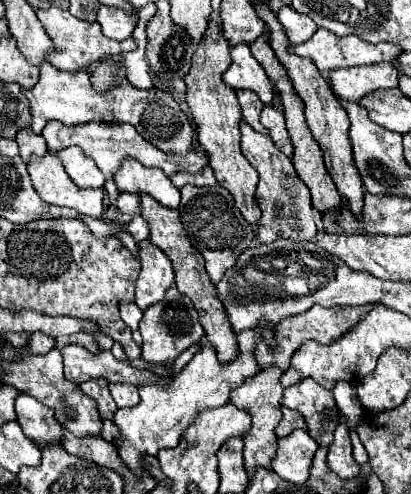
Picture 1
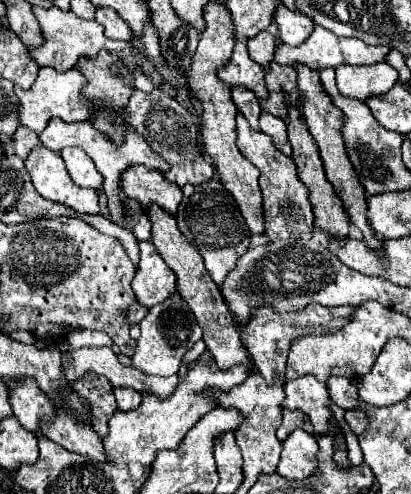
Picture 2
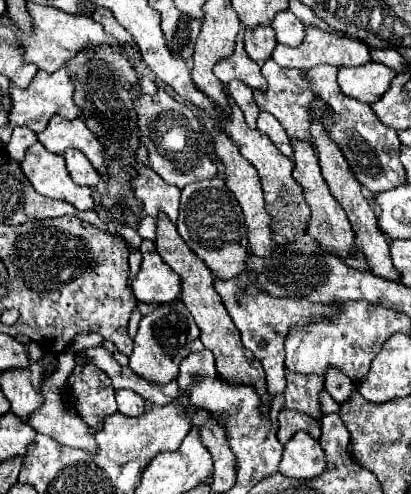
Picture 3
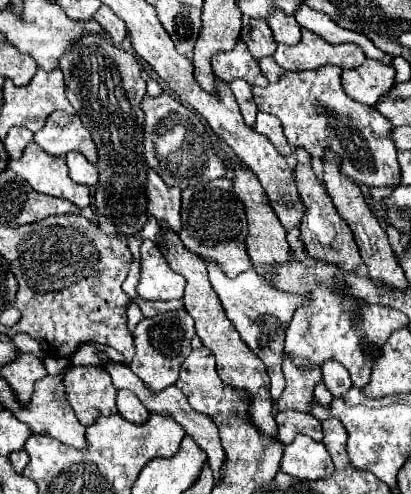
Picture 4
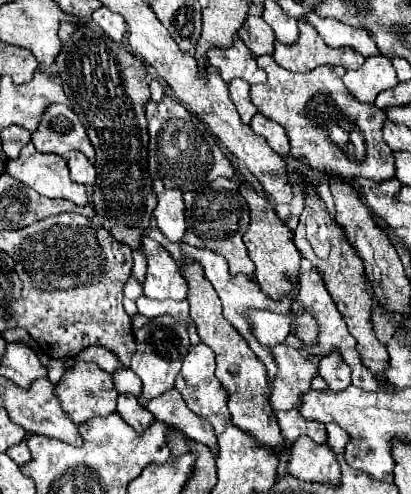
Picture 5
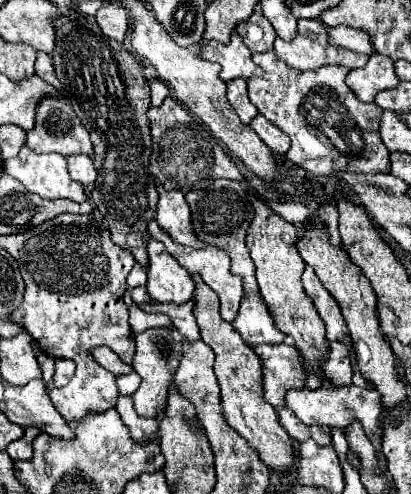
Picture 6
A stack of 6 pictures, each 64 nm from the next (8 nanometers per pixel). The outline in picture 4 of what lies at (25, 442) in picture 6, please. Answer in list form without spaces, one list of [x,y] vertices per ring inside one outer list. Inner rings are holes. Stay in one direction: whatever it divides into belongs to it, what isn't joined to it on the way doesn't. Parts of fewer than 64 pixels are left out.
[[[20,450],[20,452],[12,452],[10,454],[10,464],[12,464],[12,468],[14,468],[14,472],[22,472],[24,470],[24,466],[28,464],[28,454],[24,452],[24,450]]]

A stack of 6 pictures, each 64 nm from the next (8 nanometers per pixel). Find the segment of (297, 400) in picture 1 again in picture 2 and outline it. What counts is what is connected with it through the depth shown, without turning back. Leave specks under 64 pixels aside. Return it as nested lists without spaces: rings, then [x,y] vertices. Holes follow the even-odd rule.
[[[302,376],[300,380],[286,382],[284,392],[286,392],[286,398],[282,406],[290,410],[302,410],[310,418],[310,424],[314,426],[316,436],[326,436],[330,432],[330,420],[334,418],[334,414],[330,410],[330,394],[328,394],[326,384],[320,384],[314,376]]]

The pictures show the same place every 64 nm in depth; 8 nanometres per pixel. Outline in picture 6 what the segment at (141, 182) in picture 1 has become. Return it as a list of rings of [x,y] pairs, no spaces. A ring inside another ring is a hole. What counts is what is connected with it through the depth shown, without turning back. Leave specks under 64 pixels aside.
[[[162,184],[156,186],[160,194],[158,210],[156,210],[156,222],[168,236],[178,242],[192,248],[206,248],[206,244],[200,244],[196,236],[192,236],[192,222],[190,222],[190,208],[184,200],[184,194],[180,190],[164,190]]]

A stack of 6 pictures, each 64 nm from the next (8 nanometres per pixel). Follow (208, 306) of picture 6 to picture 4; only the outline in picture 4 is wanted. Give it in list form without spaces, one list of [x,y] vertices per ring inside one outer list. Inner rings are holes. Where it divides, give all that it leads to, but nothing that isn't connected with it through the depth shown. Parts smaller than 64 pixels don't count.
[[[162,226],[160,238],[162,240],[158,242],[158,246],[160,246],[164,258],[168,260],[170,268],[186,278],[186,288],[184,288],[182,300],[184,300],[186,310],[190,312],[190,316],[196,322],[196,332],[198,332],[202,344],[206,348],[210,348],[212,354],[216,356],[216,370],[218,370],[220,380],[224,384],[232,386],[232,388],[248,392],[250,394],[250,420],[254,422],[254,426],[260,428],[260,432],[276,436],[278,426],[276,426],[276,420],[274,420],[274,414],[272,414],[272,398],[270,398],[270,392],[268,392],[268,374],[264,372],[264,364],[260,364],[260,358],[240,340],[240,334],[236,332],[234,324],[226,318],[224,308],[222,308],[218,296],[216,296],[216,292],[210,286],[204,260],[200,256],[188,252],[184,248],[182,240],[178,238],[178,234],[170,232],[164,226]]]

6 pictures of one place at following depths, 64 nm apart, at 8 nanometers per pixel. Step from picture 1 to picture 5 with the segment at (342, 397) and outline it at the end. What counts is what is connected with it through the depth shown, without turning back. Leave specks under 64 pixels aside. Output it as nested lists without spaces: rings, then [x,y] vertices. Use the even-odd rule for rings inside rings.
[[[332,352],[330,356],[320,360],[318,374],[326,380],[326,384],[332,392],[340,392],[350,386],[350,368],[348,368],[348,364],[344,364],[340,360],[338,352]]]

